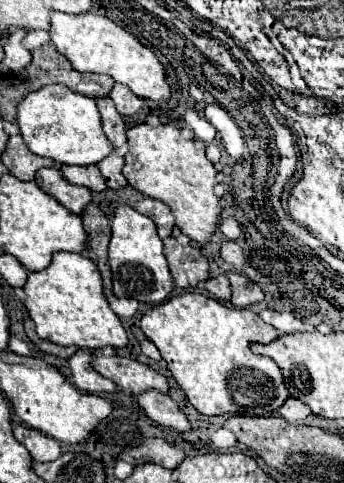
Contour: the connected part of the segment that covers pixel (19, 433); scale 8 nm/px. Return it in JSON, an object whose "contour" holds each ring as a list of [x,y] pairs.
{"contour":[[[15,426],[13,436],[29,450],[33,462],[51,462],[61,456],[61,446],[51,436],[45,436],[27,426]]]}

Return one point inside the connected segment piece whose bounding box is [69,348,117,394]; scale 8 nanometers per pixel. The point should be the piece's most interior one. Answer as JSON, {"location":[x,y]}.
{"location":[86,378]}

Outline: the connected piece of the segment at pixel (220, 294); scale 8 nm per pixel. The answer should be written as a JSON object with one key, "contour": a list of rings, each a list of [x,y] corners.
{"contour":[[[219,274],[215,278],[209,278],[205,282],[205,288],[217,298],[217,300],[225,300],[229,302],[231,300],[231,286],[229,286],[229,280],[225,274]]]}

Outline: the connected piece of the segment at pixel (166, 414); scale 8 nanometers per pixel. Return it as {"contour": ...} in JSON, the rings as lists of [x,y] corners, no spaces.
{"contour":[[[143,392],[137,398],[139,406],[145,410],[145,414],[157,422],[163,428],[179,430],[179,432],[191,432],[191,424],[187,416],[179,410],[179,406],[169,398],[169,394],[161,392]]]}

